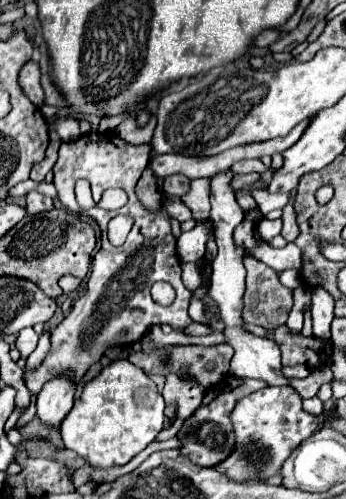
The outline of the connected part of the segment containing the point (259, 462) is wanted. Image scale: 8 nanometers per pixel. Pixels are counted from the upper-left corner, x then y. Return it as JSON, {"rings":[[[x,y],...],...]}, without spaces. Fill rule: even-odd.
{"rings":[[[264,387],[244,397],[232,413],[236,451],[218,467],[236,481],[264,481],[276,475],[288,455],[318,429],[318,419],[302,411],[300,395],[290,387]]]}

